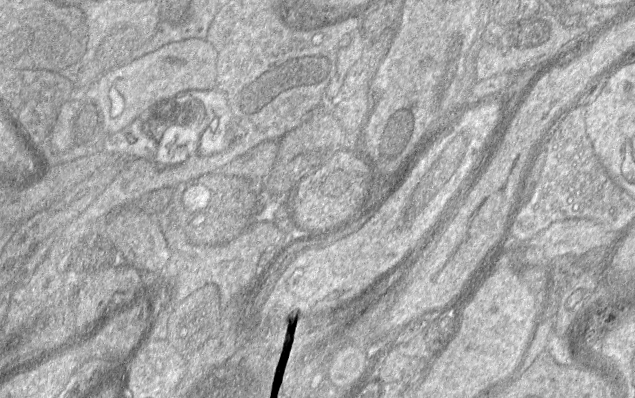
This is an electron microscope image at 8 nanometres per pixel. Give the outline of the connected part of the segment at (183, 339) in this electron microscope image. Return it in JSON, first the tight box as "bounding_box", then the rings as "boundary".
{"bounding_box":[167,284,221,356],"boundary":[[[208,284],[189,295],[178,305],[170,306],[167,340],[183,356],[197,350],[209,338],[220,332],[221,306],[219,290],[216,285]]]}

